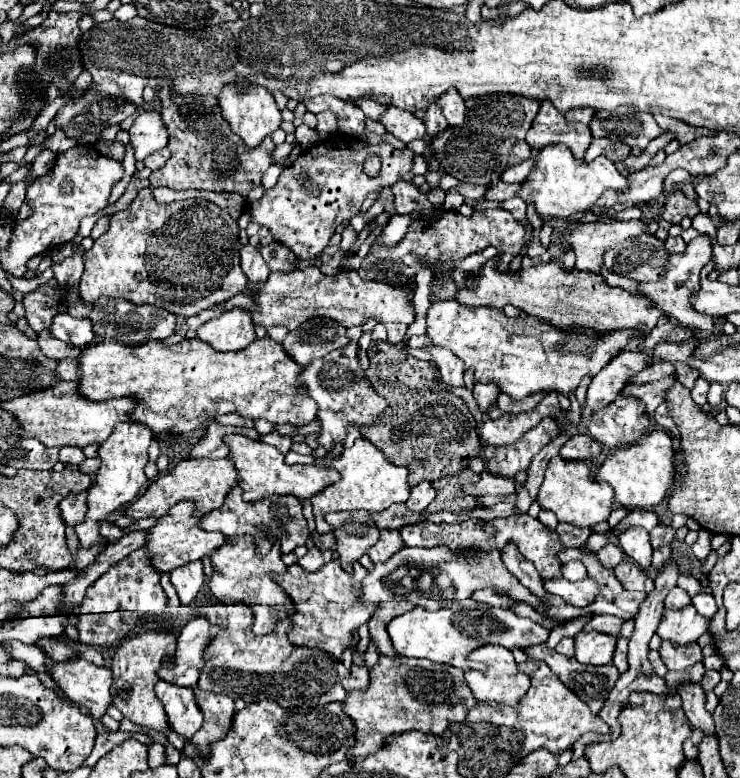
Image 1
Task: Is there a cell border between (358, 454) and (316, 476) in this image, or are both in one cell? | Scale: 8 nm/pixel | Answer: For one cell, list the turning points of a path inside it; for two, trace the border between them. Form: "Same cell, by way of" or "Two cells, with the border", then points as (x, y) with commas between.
Two cells, with the border (311, 501), (313, 497), (324, 492), (327, 487), (338, 484), (341, 481), (339, 471), (330, 466)

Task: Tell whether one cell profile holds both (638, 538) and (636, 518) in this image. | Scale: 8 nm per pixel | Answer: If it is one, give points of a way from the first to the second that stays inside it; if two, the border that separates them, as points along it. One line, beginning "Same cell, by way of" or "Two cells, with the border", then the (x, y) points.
Two cells, with the border (616, 540), (619, 538), (619, 535), (623, 531), (626, 531), (628, 528), (631, 527), (642, 527), (650, 532)

